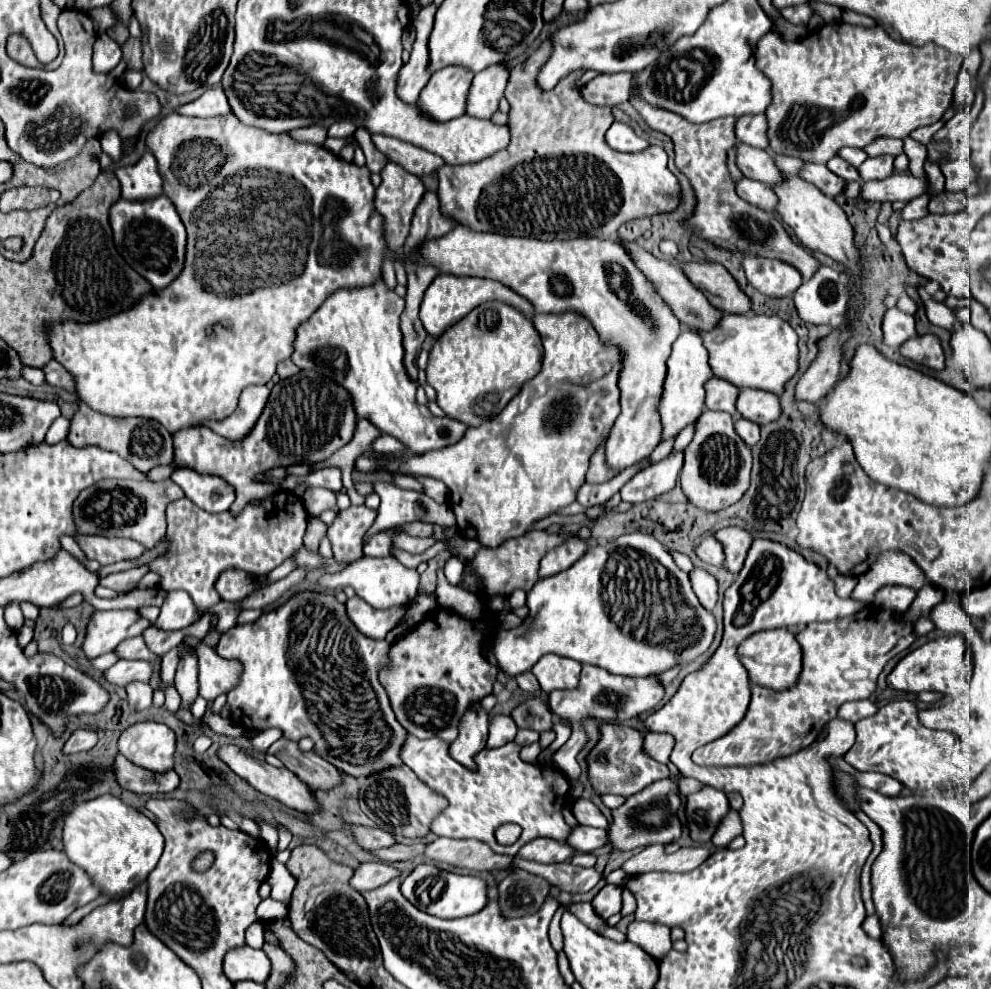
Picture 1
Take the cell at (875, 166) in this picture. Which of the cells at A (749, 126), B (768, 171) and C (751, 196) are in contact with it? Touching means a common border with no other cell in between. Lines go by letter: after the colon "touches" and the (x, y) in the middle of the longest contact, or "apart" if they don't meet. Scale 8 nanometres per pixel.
A: apart
B: apart
C: apart

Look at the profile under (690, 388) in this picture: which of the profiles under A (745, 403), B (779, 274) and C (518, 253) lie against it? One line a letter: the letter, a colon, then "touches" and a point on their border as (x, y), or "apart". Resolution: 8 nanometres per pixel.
A: apart
B: apart
C: touches (663, 383)

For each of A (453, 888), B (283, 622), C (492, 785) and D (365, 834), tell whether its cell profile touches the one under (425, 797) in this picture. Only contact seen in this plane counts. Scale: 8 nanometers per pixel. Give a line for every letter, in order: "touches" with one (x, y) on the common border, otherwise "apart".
A: apart
B: touches (383, 770)
C: touches (431, 790)
D: touches (382, 829)

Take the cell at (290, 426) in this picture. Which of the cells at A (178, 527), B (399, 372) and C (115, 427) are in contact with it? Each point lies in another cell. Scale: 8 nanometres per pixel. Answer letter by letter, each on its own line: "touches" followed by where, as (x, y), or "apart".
A: touches (240, 510)
B: touches (336, 383)
C: touches (172, 454)

